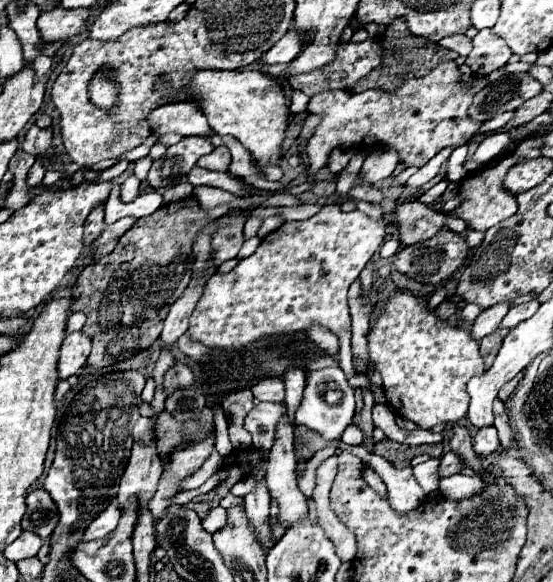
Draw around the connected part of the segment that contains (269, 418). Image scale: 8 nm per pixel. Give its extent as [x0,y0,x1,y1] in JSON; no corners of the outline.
[244,403,282,451]

